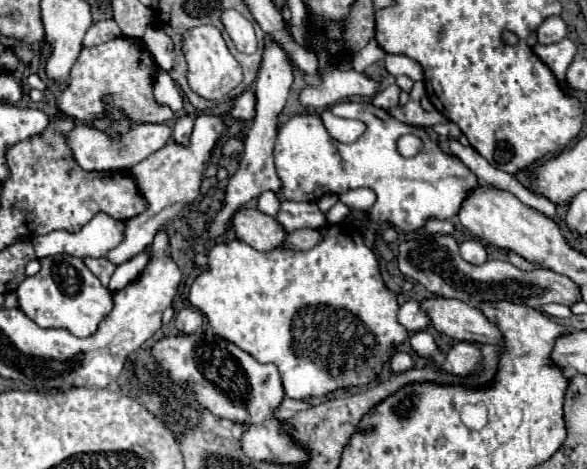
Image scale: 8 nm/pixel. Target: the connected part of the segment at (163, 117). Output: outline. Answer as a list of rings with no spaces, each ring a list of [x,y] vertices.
[[[119,36],[105,44],[81,50],[79,60],[71,68],[69,84],[57,98],[57,108],[77,122],[93,122],[97,118],[105,118],[115,108],[123,110],[125,118],[131,122],[171,122],[175,112],[169,106],[159,104],[153,96],[155,78],[157,64],[145,44],[137,38]]]

